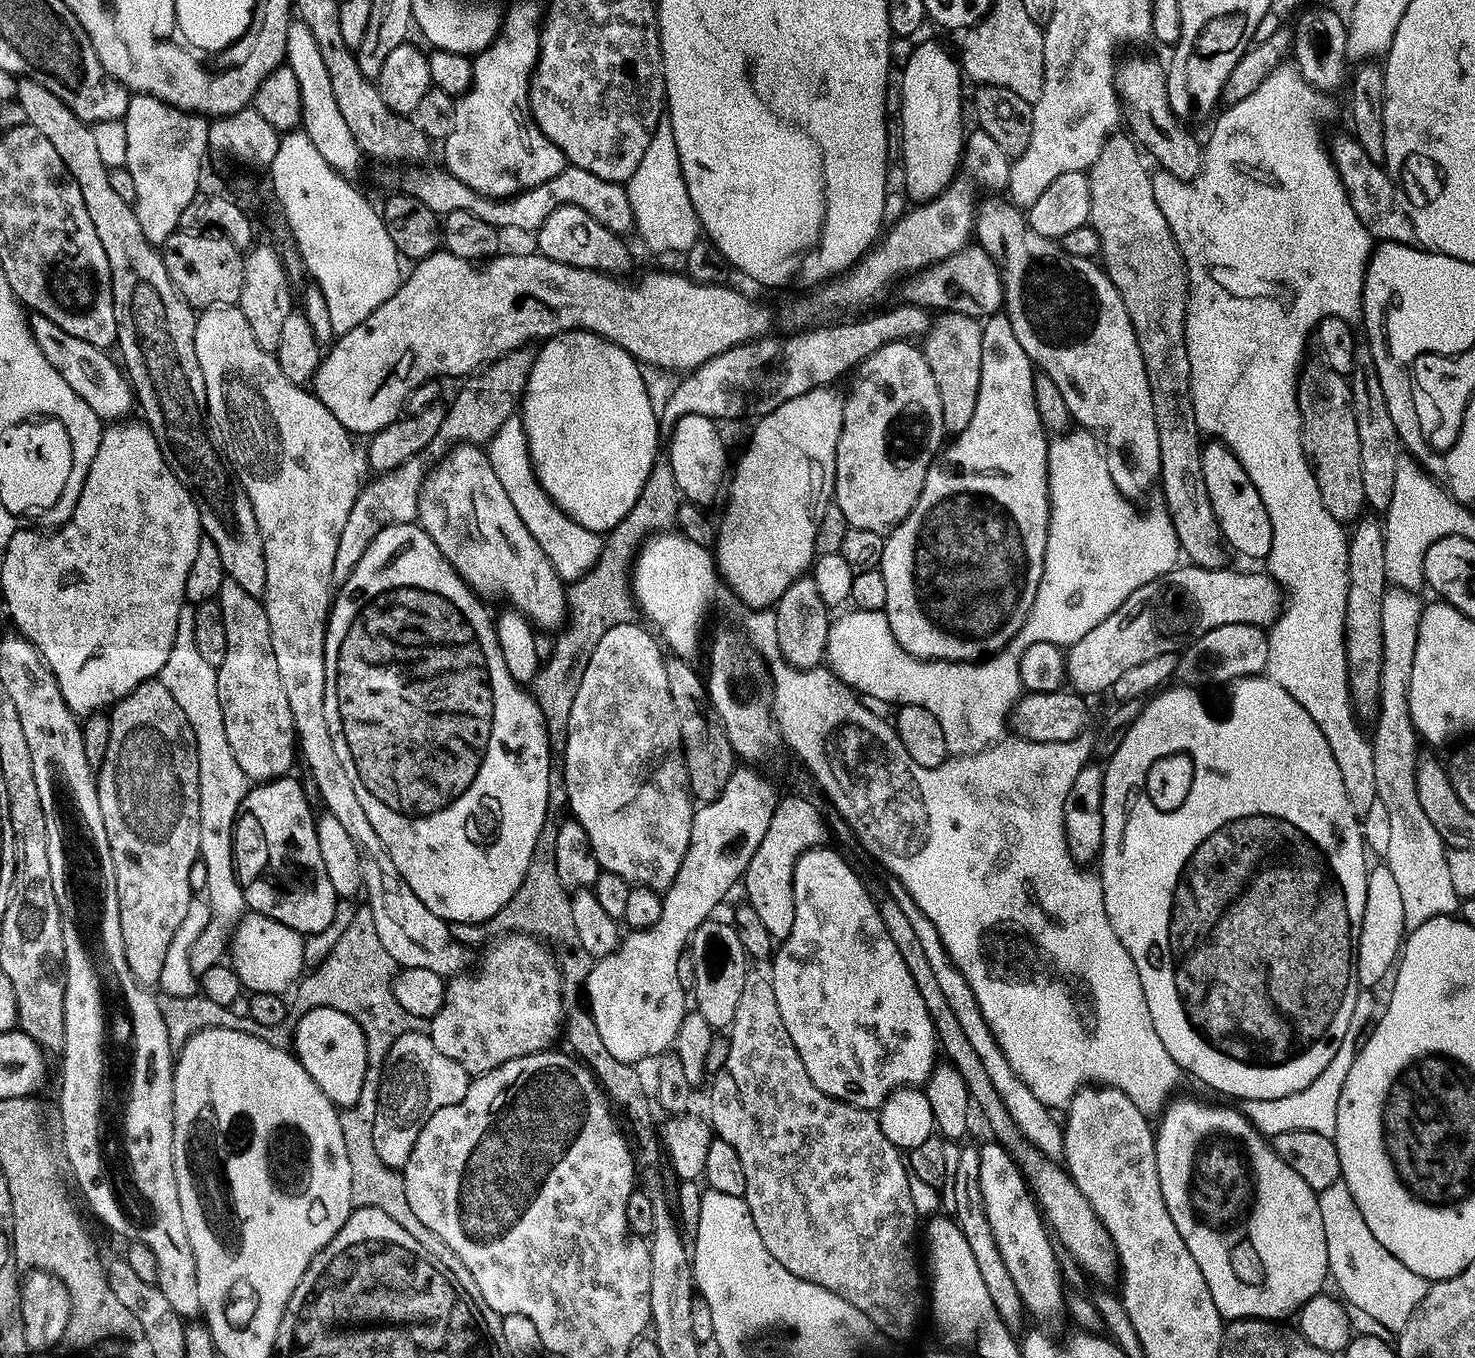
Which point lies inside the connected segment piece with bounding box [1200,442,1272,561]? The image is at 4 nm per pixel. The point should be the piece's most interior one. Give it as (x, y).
(1232, 496)

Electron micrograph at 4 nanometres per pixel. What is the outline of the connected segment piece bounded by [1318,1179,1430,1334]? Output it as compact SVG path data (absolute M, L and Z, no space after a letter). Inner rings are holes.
M1343 1179L1334 1182L1334 1186L1326 1186L1326 1190L1318 1193L1318 1211L1322 1214L1322 1226L1326 1230L1328 1270L1331 1283L1336 1283L1337 1290L1335 1289L1335 1291L1357 1313L1370 1315L1392 1334L1400 1333L1406 1326L1406 1322L1410 1322L1410 1314L1414 1314L1418 1302L1422 1302L1422 1298L1428 1293L1429 1281L1414 1274L1414 1270L1402 1266L1402 1262L1398 1262L1398 1258L1394 1258L1394 1254L1390 1254L1390 1250L1386 1250L1386 1246L1382 1246L1382 1242L1378 1242L1378 1238L1374 1238L1370 1226L1366 1226L1366 1218L1362 1218L1362 1210L1358 1210L1358 1206L1354 1202L1354 1194L1350 1194Z

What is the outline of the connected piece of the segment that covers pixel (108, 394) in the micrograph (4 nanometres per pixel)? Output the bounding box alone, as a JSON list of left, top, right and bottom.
[30,315,134,422]

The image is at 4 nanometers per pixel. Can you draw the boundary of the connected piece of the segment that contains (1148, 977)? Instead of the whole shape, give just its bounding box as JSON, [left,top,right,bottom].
[1098,675,1369,1102]

